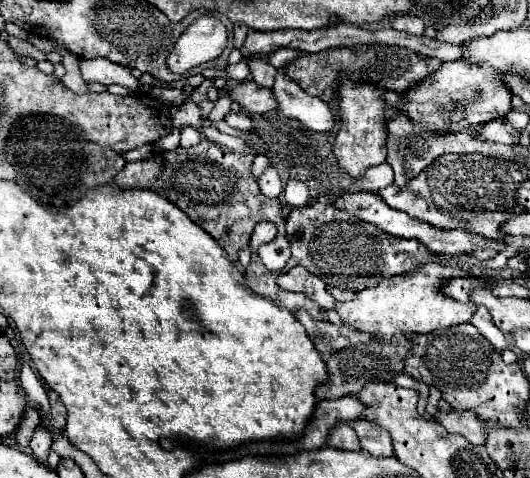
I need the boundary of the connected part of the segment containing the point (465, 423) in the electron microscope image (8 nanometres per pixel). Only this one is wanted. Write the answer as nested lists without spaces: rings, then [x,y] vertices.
[[[438,410],[436,420],[448,432],[462,434],[472,444],[484,444],[484,428],[480,426],[480,418],[474,412],[460,412],[460,410],[442,412],[442,410]]]

